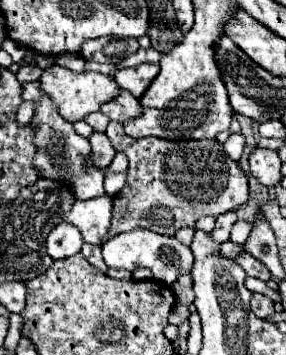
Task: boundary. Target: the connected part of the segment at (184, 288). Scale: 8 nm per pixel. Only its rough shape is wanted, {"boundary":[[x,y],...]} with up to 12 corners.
{"boundary":[[183,276],[171,286],[177,302],[193,304],[191,276]]}

